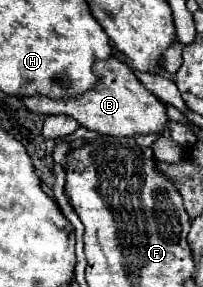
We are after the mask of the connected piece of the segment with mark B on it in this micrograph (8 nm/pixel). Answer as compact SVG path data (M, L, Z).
M112 57L110 61L100 61L94 65L94 71L102 77L90 93L76 97L74 101L54 101L50 97L26 97L24 103L30 111L42 115L70 115L82 127L98 131L102 135L114 137L138 137L138 135L164 135L170 127L170 117L166 113L166 103L150 93L134 75L134 71L124 63Z

